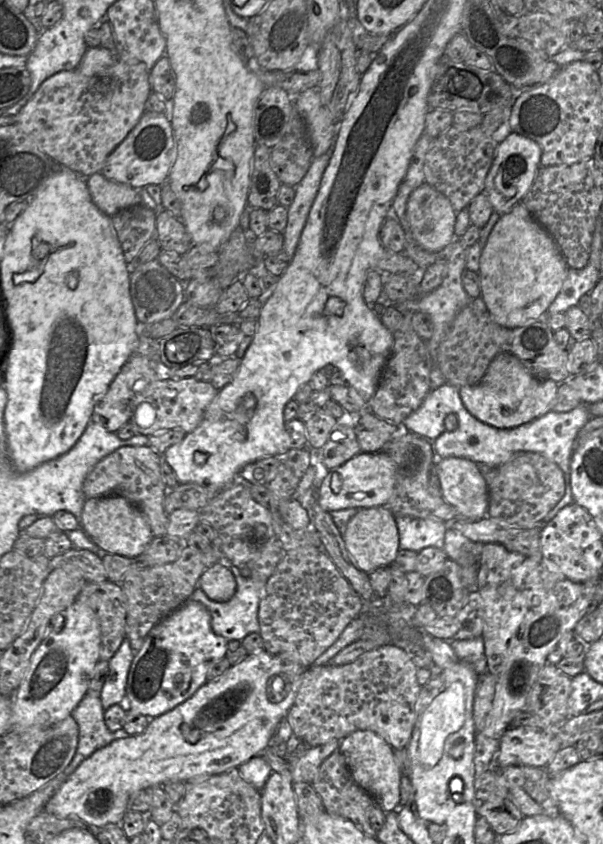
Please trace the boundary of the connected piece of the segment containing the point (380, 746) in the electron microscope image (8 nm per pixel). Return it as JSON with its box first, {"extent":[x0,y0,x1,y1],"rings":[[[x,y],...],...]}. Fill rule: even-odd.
{"extent":[339,730,401,813],"rings":[[[357,730],[345,738],[339,745],[354,780],[365,789],[386,813],[394,811],[400,805],[401,773],[396,763],[394,750],[381,736],[371,730]]]}

